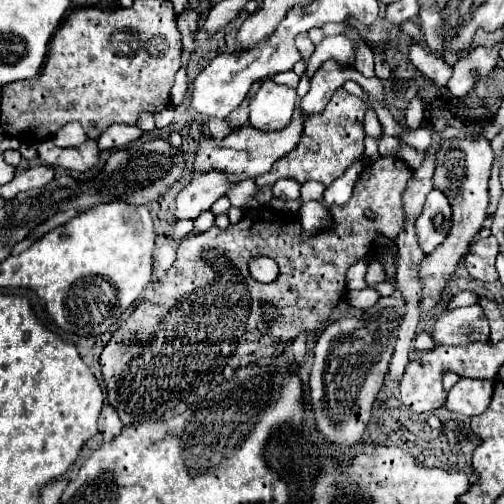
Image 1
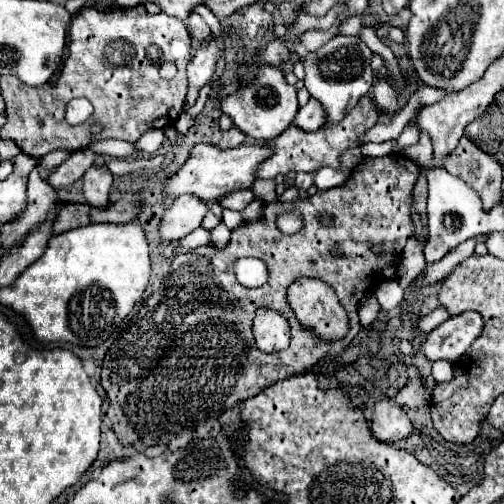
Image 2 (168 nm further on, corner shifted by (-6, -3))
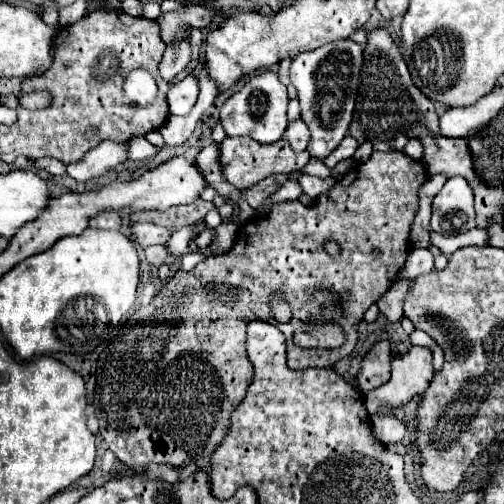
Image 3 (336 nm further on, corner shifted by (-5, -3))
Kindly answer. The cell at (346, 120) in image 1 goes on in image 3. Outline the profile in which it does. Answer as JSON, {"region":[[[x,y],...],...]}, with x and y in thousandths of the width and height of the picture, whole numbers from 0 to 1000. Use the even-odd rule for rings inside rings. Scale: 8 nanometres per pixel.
{"region":[[[476,270],[476,274],[448,274],[437,282],[437,321],[440,321],[440,341],[444,341],[444,353],[464,365],[468,373],[476,377],[488,377],[496,369],[504,369],[508,361],[540,349],[540,345],[571,345],[571,341],[587,341],[587,337],[599,337],[611,317],[615,317],[615,306],[603,298],[603,302],[583,302],[575,294],[575,286],[567,286],[563,274],[556,274],[552,282],[544,286],[512,286],[504,282],[500,274],[492,270]]]}

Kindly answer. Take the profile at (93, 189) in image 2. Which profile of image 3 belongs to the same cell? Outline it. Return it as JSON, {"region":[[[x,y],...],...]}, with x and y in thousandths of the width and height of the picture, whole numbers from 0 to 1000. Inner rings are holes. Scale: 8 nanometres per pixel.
{"region":[[[210,417],[198,421],[194,429],[187,429],[187,437],[179,437],[179,452],[206,452],[206,456],[238,456],[238,429],[234,421]]]}

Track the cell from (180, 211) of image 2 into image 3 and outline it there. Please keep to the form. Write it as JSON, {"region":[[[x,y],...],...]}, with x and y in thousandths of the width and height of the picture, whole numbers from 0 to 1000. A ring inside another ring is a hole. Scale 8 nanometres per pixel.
{"region":[[[266,444],[262,448],[262,476],[274,480],[282,492],[294,492],[302,484],[329,484],[341,468],[337,452],[321,452],[313,444]]]}

